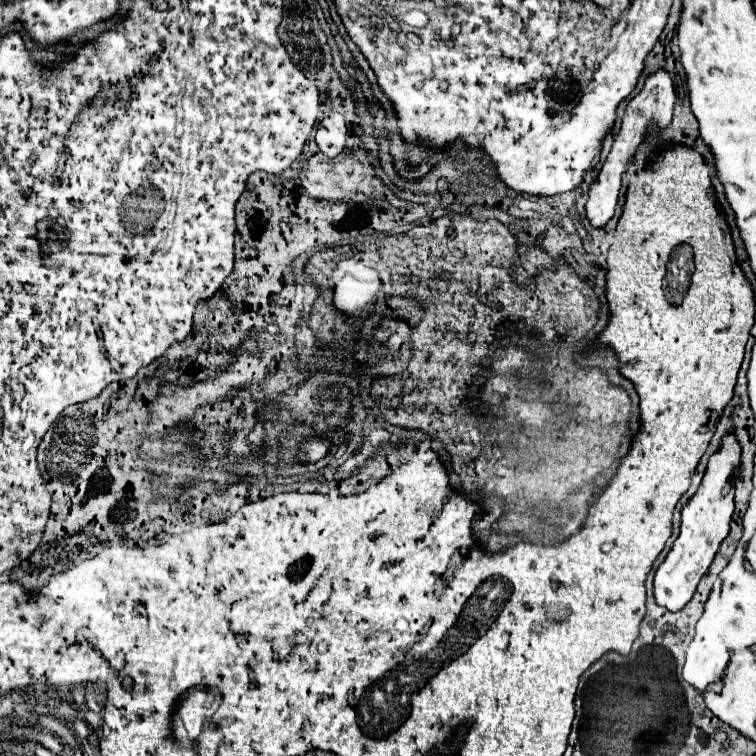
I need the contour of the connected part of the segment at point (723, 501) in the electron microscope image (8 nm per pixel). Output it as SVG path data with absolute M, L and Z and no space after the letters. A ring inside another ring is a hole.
M728 434L722 440L722 448L710 458L708 470L704 474L704 480L698 492L694 494L694 498L690 498L690 502L682 510L682 524L680 524L678 540L674 542L666 560L658 566L654 574L654 600L658 606L670 612L682 610L692 600L700 578L706 574L722 540L728 536L730 520L734 512L732 478L738 472L738 462L740 462L740 444L736 442L732 434Z

